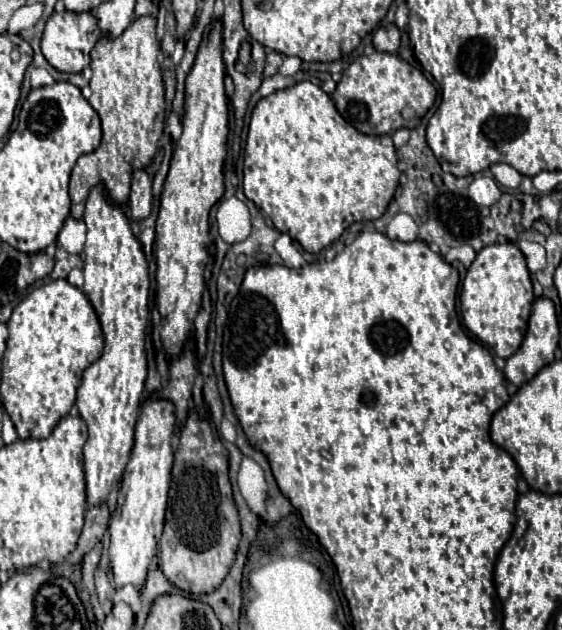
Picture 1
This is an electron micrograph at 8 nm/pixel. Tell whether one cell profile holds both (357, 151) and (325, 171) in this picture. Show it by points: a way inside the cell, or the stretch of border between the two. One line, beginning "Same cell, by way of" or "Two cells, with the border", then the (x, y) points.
Same cell, by way of (343, 163)

